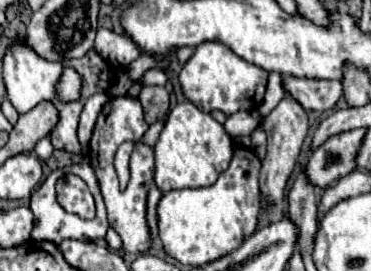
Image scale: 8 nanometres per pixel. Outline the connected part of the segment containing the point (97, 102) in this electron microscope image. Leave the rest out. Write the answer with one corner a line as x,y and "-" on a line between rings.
99,93
99,95
93,95
85,107
83,107
83,113
81,113
81,119
79,119
79,129
77,129
77,135
79,135
79,141
83,147
89,145
89,139
91,139
91,131
95,127
95,121
97,121
97,115
101,111
101,107
107,103
107,95
105,93

